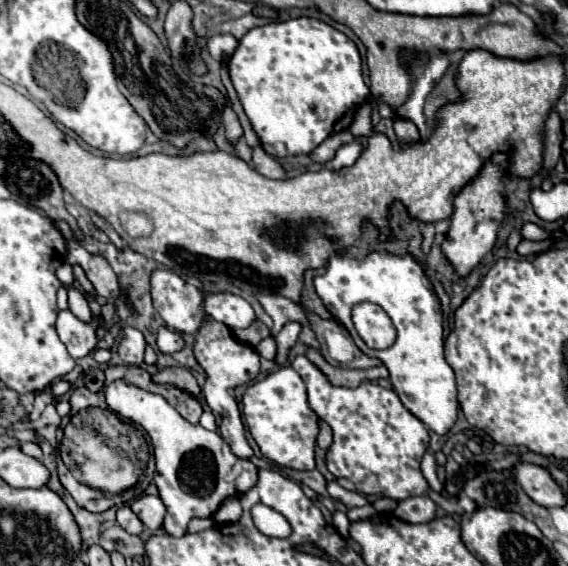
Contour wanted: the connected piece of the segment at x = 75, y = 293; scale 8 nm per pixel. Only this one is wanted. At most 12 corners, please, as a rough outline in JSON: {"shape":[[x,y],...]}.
{"shape":[[69,286],[69,310],[81,320],[91,320],[85,294]]}

